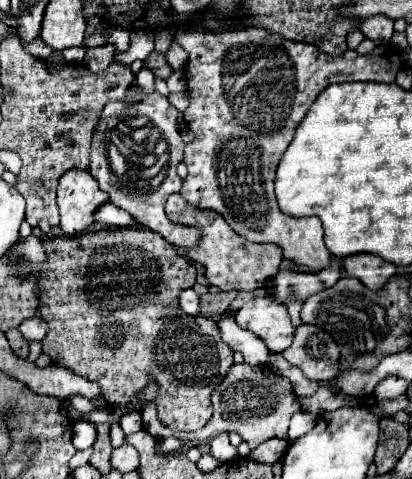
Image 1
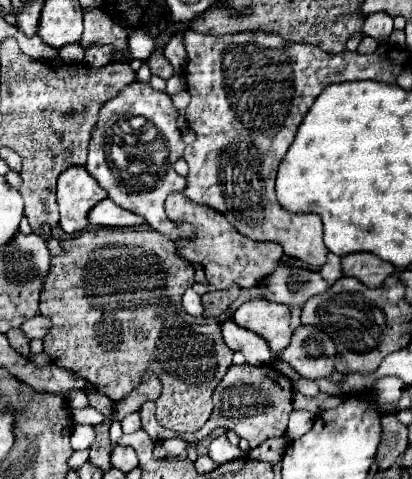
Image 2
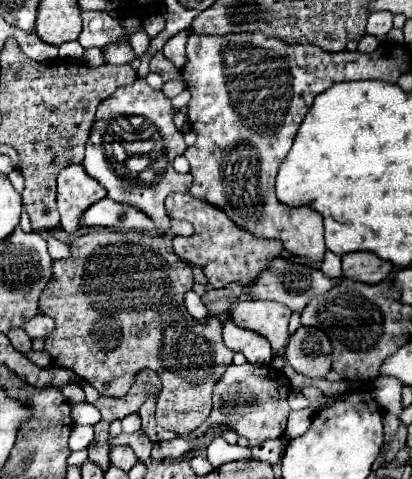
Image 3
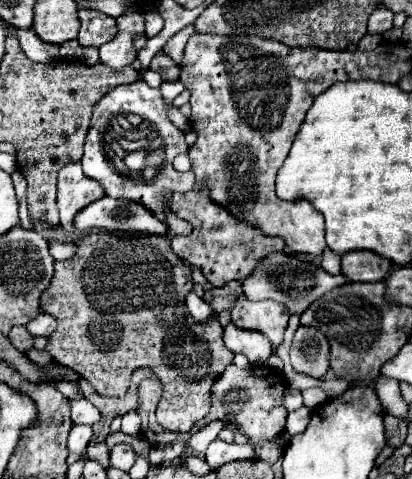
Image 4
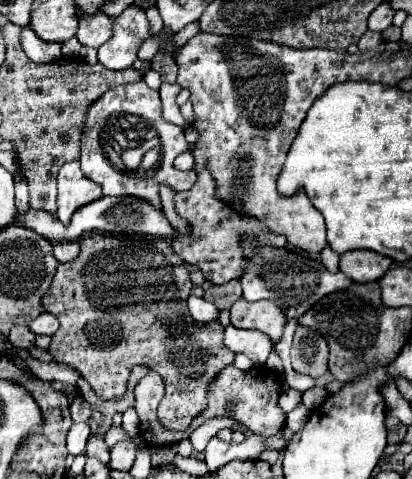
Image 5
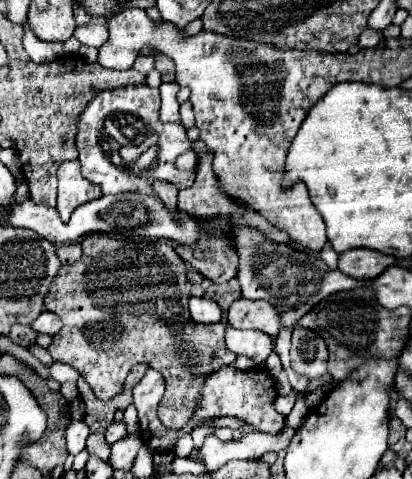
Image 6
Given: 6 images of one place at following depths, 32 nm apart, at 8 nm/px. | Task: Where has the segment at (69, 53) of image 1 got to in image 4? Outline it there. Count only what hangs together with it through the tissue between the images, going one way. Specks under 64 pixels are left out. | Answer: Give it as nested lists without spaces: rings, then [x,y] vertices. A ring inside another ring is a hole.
[[[68,40],[60,46],[60,56],[62,58],[80,58],[82,56],[82,46],[78,44],[78,40]]]

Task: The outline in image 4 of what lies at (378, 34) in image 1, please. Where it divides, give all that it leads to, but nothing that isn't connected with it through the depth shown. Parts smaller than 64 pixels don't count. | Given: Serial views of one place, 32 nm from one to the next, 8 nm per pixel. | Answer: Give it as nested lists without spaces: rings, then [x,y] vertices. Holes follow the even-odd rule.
[[[376,8],[368,18],[368,32],[370,34],[384,34],[392,28],[392,12],[386,8]]]

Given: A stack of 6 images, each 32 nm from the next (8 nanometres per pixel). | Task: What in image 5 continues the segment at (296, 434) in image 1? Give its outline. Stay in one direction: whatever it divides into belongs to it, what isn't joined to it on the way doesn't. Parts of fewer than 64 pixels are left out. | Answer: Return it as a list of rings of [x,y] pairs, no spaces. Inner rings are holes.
[[[300,404],[296,410],[292,410],[288,414],[288,420],[286,420],[286,428],[292,430],[292,432],[300,432],[300,428],[304,428],[304,424],[308,422],[308,416],[310,416],[310,410]]]

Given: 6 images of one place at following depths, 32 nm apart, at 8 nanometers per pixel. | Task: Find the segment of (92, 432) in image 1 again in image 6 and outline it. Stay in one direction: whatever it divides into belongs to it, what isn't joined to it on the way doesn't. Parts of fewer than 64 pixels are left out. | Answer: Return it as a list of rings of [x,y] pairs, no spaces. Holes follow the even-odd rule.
[[[72,422],[66,428],[66,444],[70,454],[78,454],[84,450],[84,442],[88,438],[88,426],[84,422]]]

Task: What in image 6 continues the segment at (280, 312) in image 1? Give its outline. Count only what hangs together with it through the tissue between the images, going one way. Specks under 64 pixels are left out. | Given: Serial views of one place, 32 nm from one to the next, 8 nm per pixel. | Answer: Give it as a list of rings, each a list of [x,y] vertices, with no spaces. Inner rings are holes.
[[[240,298],[232,302],[228,310],[228,324],[238,330],[260,330],[270,338],[276,338],[282,330],[276,306],[266,300]]]

